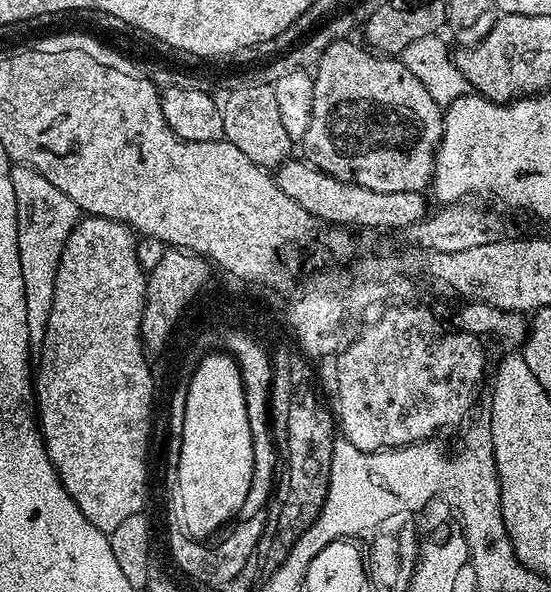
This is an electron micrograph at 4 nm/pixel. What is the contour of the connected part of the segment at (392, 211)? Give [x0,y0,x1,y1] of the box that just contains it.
[274,159,429,231]

